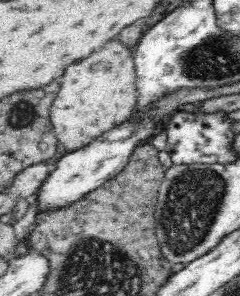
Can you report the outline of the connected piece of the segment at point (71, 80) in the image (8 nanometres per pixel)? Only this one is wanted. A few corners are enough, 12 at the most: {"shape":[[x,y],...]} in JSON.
{"shape":[[133,52],[65,70],[50,126],[71,153],[131,121]]}

